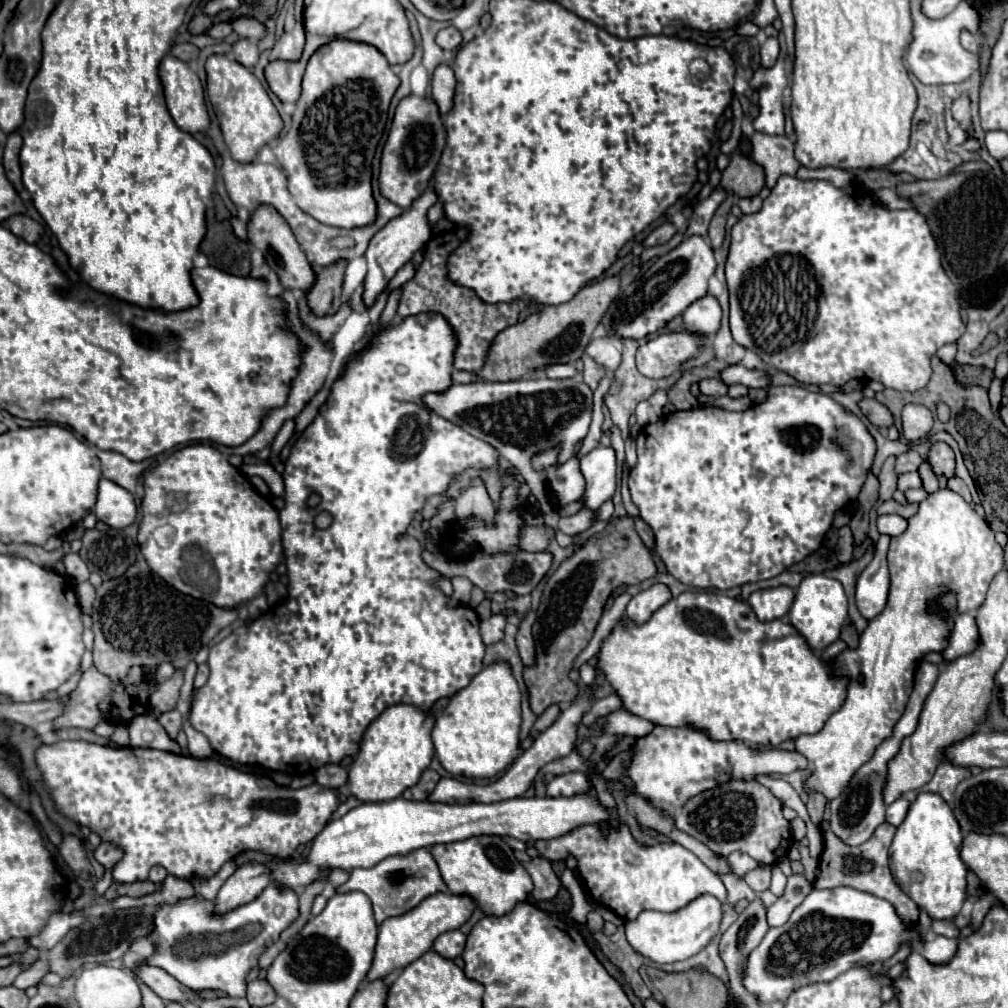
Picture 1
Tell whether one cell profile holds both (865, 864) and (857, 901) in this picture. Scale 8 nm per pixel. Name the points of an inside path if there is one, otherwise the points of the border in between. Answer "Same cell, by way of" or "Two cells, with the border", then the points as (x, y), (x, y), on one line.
Two cells, with the border (813, 888), (831, 889), (846, 886), (881, 897), (894, 906), (896, 913), (907, 922), (908, 927), (916, 927)

